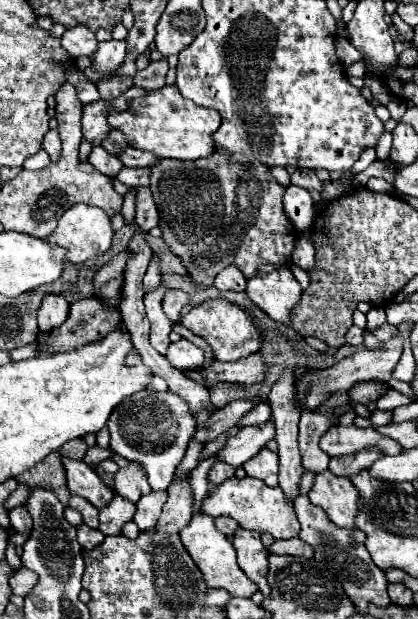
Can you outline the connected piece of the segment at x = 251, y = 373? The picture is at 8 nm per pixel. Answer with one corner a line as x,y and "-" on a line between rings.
258,353
240,359
236,363
222,363
222,361
214,361
212,367
208,367
204,371
204,379
210,385
218,385
218,383
262,383
264,381
264,373
266,373
266,365
262,361
262,357

